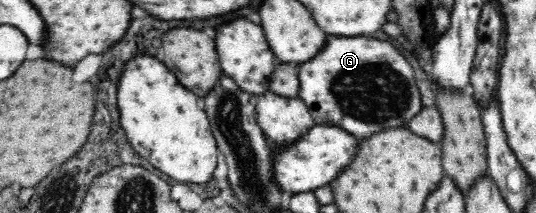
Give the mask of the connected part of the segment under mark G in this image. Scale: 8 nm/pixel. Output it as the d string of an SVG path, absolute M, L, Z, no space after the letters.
M331 38L325 50L313 60L301 66L300 100L309 106L315 123L321 126L341 126L353 136L365 140L373 134L385 132L389 128L407 128L418 114L424 110L421 94L415 84L413 67L407 58L391 43L365 38Z

